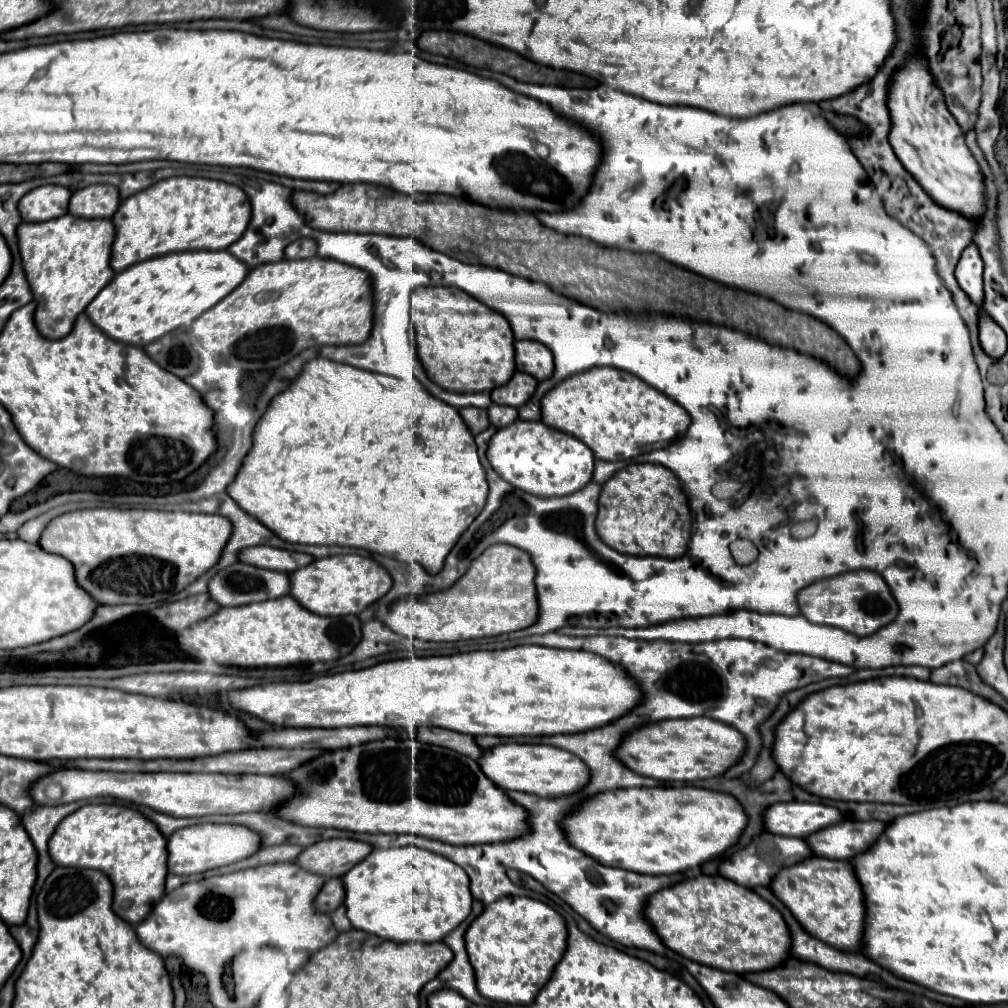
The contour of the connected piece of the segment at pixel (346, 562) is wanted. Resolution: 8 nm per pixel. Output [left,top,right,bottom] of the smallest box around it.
[288,554,392,616]

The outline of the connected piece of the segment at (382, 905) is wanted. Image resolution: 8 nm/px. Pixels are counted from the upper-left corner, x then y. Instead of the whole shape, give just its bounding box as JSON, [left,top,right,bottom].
[342,846,472,942]

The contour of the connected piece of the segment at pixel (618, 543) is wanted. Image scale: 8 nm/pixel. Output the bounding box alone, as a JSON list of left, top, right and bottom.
[596,464,692,558]

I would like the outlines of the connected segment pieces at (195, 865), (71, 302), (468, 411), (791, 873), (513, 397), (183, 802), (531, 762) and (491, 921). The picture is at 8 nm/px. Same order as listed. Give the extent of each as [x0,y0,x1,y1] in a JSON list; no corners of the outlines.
[[168,824,260,874],[18,214,114,338],[458,408,490,436],[770,856,864,952],[490,372,538,408],[26,770,292,816],[478,742,590,798],[464,896,566,1004]]

